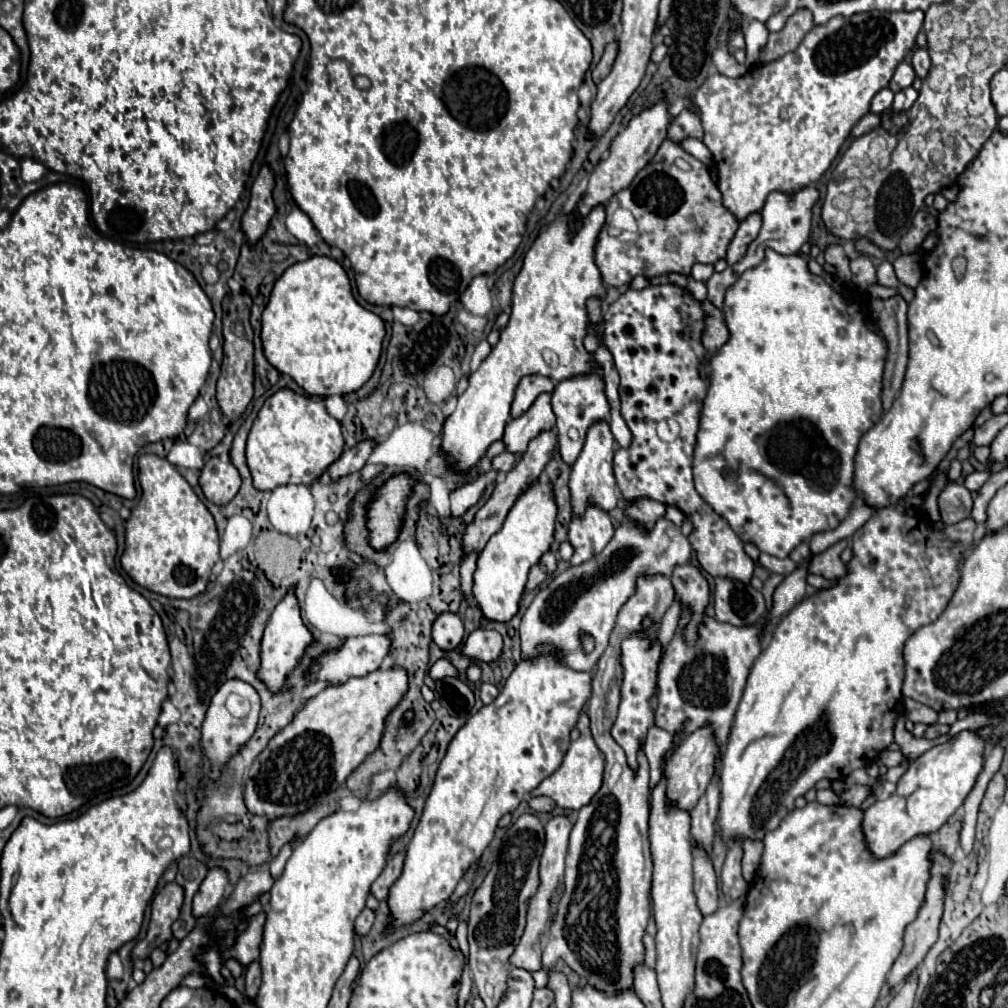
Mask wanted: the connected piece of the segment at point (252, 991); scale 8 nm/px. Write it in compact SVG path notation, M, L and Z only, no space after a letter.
M258 961L250 963L246 967L246 991L244 991L244 997L252 1003L258 995L258 989L260 989L260 965Z

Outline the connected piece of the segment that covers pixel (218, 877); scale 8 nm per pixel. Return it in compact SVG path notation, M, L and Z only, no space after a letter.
M210 869L206 879L202 881L198 893L194 895L192 915L196 919L212 915L218 909L218 905L222 903L222 899L224 899L226 885L228 885L226 871L222 871L222 869Z

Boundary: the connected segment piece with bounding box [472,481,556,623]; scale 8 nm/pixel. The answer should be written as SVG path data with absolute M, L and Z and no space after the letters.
M536 481L528 491L524 491L516 499L502 529L490 537L488 545L482 549L478 557L472 595L486 619L508 623L512 617L516 617L520 599L526 589L528 571L532 565L540 561L542 553L548 551L552 545L554 521L556 521L556 503L552 499L552 487L550 483Z

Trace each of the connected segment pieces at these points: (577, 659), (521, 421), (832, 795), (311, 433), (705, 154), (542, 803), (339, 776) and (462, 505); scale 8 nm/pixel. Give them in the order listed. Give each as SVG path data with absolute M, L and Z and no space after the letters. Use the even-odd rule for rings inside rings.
M626 517L602 553L586 563L568 567L540 587L520 623L522 659L554 655L568 669L592 673L600 655L608 647L620 607L636 593L636 581L652 575L670 577L674 567L690 563L690 559L692 545L672 521L662 517L652 529L644 529L634 519ZM584 637L594 639L594 651L584 651Z
M542 393L524 415L508 421L502 437L506 451L524 453L528 447L528 441L534 439L540 431L552 429L554 423L556 423L556 417L552 413L550 395Z
M831 788L817 790L816 796L822 804L833 805L840 802L839 796Z
M280 389L266 399L246 443L246 461L258 491L274 491L280 485L312 485L342 455L344 437L340 423L328 415L320 401L312 401L292 389Z
M684 139L682 143L680 143L680 147L684 149L684 151L688 151L690 155L694 155L696 159L700 159L704 165L712 165L714 161L712 161L712 153L708 151L708 147L700 141L700 139Z
M532 797L528 801L528 805L538 813L550 813L554 809L554 801L548 799L548 797Z
M402 667L352 677L344 685L330 685L308 699L292 723L286 725L256 757L246 777L246 807L270 819L296 815L308 805L324 801L346 777L380 745L386 717L408 691L408 673Z
M485 469L483 474L478 475L472 481L466 481L464 485L458 485L454 493L450 495L450 515L464 515L470 507L474 507L485 490L487 483L496 479L497 472L493 469Z

